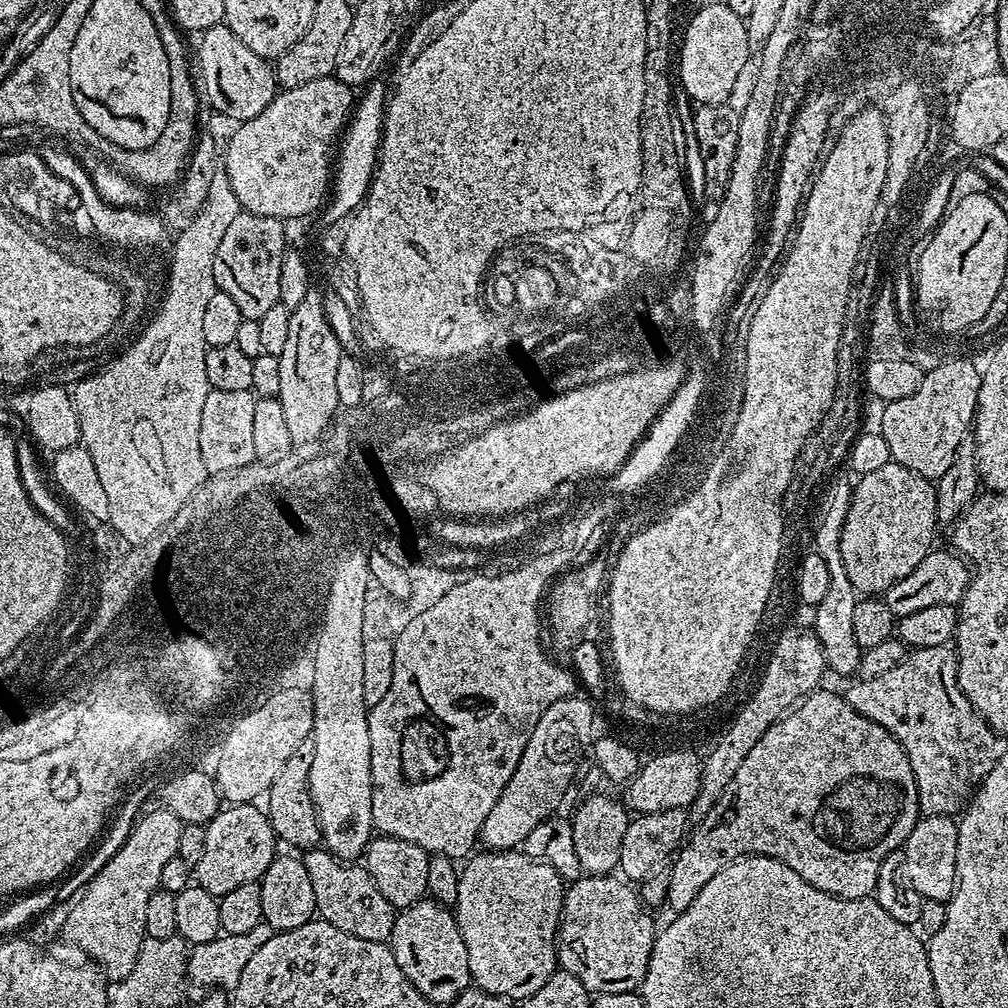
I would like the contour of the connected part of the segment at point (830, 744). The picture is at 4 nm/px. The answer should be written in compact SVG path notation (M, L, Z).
M817 690L809 696L805 696L791 712L786 713L778 722L774 722L774 726L770 726L770 730L766 730L766 734L762 734L762 738L758 738L758 742L754 742L754 750L750 750L750 754L746 754L742 766L738 766L734 778L730 778L730 786L726 786L726 790L718 798L718 802L714 802L710 814L706 814L706 818L702 818L702 822L691 829L686 843L675 853L674 859L671 861L672 868L667 869L668 899L666 908L669 908L669 913L675 914L686 910L686 906L690 906L690 902L694 902L694 898L698 898L698 890L702 890L702 886L706 886L706 882L710 882L710 878L714 878L714 874L718 874L718 870L722 866L726 866L731 860L737 860L739 856L774 858L778 862L790 866L790 870L794 870L794 874L800 874L802 878L806 878L806 882L810 882L810 886L838 898L867 900L875 893L878 870L882 866L882 862L891 852L899 852L903 849L906 838L910 838L910 830L914 830L916 821L922 815L914 770L910 766L910 758L904 747L887 730L878 726L878 722L858 714L841 693L839 696L836 692L824 691Z

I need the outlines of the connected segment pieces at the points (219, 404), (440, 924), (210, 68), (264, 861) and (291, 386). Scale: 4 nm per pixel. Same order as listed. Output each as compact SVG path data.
M211 389L206 394L206 403L202 405L202 422L198 425L198 450L202 450L202 462L205 473L215 474L220 470L237 470L240 466L257 459L254 450L254 406L257 397L249 390Z
M431 898L397 911L390 947L394 962L398 962L414 990L438 1006L450 1006L472 984L470 958L466 958L466 942L462 942L455 915Z
M223 22L207 28L199 40L196 52L194 48L194 64L198 69L198 84L207 107L209 104L214 111L229 116L235 122L262 114L278 91L273 65L265 57L254 54L254 50L250 50L250 46L246 46L246 42L242 42L238 34L231 32Z
M255 803L228 804L221 807L219 814L204 825L206 834L206 847L200 859L194 866L194 880L199 887L204 888L210 895L217 898L230 894L238 886L246 886L260 881L266 874L270 862L275 860L278 855L278 841L272 823L268 820L268 813L263 807Z
M309 290L306 298L291 308L288 314L286 347L280 355L281 390L278 399L286 413L286 427L290 429L293 445L312 444L329 431L332 415L338 402L336 375L342 355L338 338L324 313L324 296Z

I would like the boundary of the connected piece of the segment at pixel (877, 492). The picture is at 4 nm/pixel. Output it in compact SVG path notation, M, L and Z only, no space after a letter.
M895 462L881 466L879 470L874 470L874 474L859 477L852 489L846 522L840 531L840 553L846 578L850 578L857 593L883 594L887 588L894 586L894 582L906 578L906 574L910 574L910 570L914 570L914 566L918 566L918 562L933 551L932 539L936 531L936 489L933 481Z

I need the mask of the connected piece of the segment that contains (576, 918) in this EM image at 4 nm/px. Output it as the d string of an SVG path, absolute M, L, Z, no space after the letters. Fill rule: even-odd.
M584 874L581 875L580 879L571 881L564 890L564 905L560 911L560 925L556 928L557 965L563 971L574 974L574 978L578 978L578 982L582 982L582 986L586 986L589 994L622 994L623 992L637 991L640 983L646 978L646 966L650 966L650 954L652 953L652 947L656 941L656 933L658 931L657 925L652 925L652 916L647 911L651 912L640 899L637 889L631 883L621 879L619 875L589 876Z

